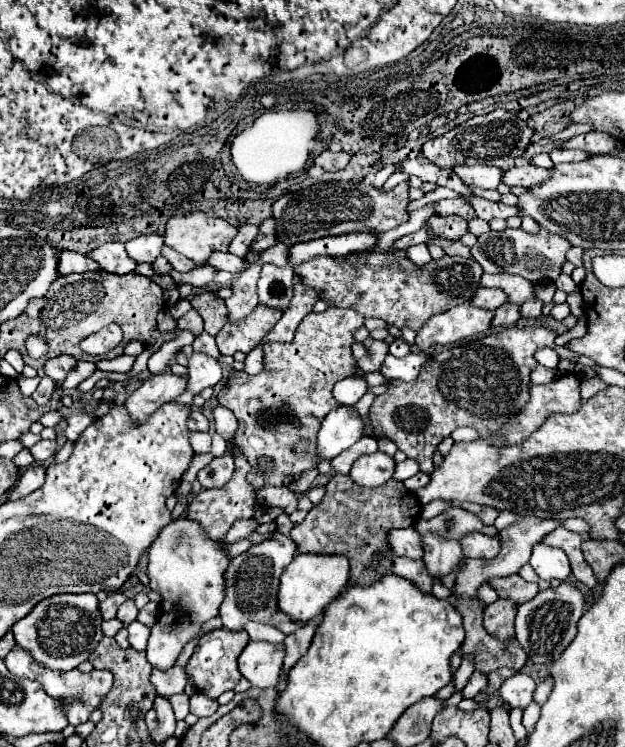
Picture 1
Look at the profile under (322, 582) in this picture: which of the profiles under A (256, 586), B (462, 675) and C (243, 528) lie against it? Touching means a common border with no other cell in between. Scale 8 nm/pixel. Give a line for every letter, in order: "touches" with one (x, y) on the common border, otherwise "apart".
A: touches (277, 593)
B: apart
C: apart

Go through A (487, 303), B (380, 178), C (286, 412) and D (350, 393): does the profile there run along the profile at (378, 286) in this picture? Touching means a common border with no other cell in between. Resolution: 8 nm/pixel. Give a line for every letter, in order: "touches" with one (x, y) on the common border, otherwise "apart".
A: touches (474, 294)
B: apart
C: touches (350, 308)
D: apart

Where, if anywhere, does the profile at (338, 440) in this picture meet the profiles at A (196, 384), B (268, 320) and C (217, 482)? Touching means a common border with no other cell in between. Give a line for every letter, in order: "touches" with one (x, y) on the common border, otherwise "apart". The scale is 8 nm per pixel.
A: apart
B: apart
C: apart

